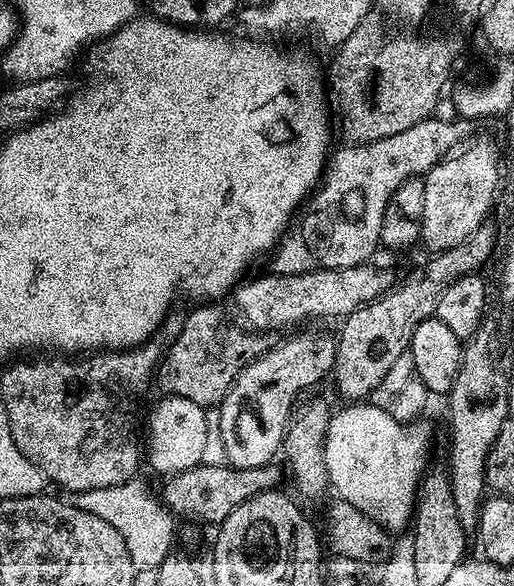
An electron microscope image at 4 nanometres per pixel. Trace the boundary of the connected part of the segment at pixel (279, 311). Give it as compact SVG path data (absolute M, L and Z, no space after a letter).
M367 262L362 265L352 265L350 268L315 270L312 273L268 272L265 273L266 276L237 285L232 297L234 296L234 302L245 319L242 320L251 329L278 330L320 316L345 318L357 308L373 302L391 289L394 278L373 264Z

